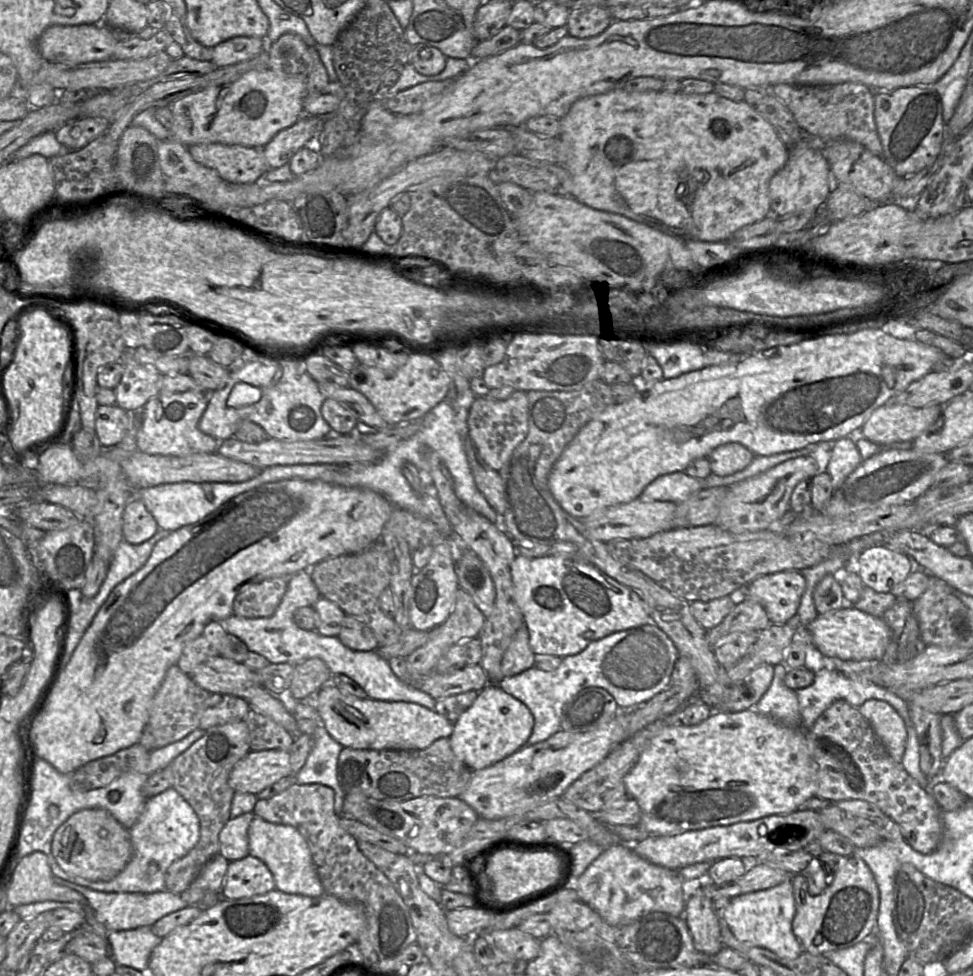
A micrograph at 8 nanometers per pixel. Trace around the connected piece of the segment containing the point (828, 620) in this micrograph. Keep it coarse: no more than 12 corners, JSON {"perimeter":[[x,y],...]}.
{"perimeter":[[847,605],[807,627],[830,660],[881,660],[892,630]]}

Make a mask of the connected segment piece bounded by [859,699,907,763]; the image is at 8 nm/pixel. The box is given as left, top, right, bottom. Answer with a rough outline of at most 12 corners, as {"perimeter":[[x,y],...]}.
{"perimeter":[[869,699],[859,710],[888,754],[901,763],[907,730],[896,709]]}

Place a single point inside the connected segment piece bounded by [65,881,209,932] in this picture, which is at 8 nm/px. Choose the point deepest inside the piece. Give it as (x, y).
(116, 911)

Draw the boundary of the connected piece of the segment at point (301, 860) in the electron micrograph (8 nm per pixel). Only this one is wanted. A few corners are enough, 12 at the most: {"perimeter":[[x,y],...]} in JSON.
{"perimeter":[[254,817],[249,854],[277,890],[324,894],[309,846],[295,827]]}

